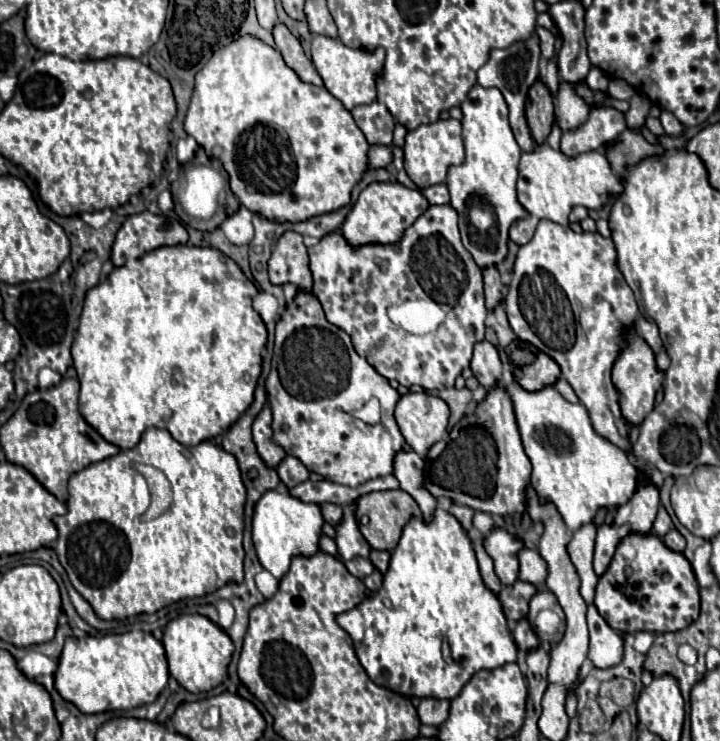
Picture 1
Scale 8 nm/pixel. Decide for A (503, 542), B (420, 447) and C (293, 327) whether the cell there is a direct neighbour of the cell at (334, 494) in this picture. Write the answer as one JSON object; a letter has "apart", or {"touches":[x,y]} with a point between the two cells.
{"A":"apart","B":"apart","C":{"touches":[336,483]}}

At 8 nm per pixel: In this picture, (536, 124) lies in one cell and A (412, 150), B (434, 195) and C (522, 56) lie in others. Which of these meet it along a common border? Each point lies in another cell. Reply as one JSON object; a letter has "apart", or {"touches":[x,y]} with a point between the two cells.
{"A":"apart","B":"apart","C":{"touches":[525,113]}}

